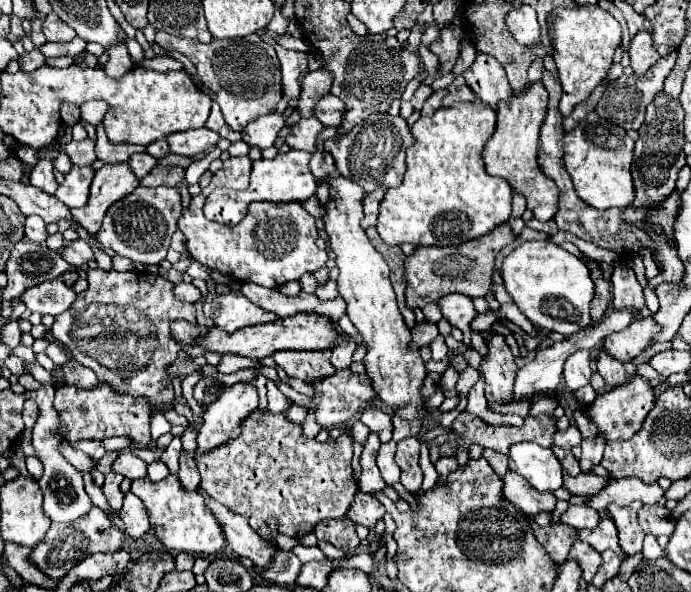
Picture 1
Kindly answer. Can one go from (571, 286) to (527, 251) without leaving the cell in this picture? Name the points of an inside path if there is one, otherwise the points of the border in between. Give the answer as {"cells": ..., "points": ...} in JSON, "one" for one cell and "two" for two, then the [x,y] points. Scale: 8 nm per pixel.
{"cells":"one","points":[[523,259]]}

